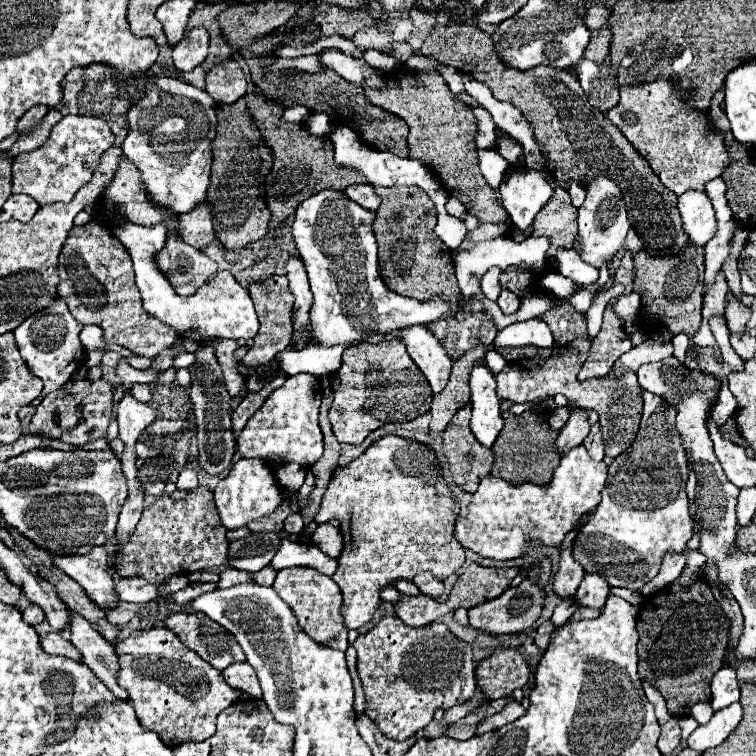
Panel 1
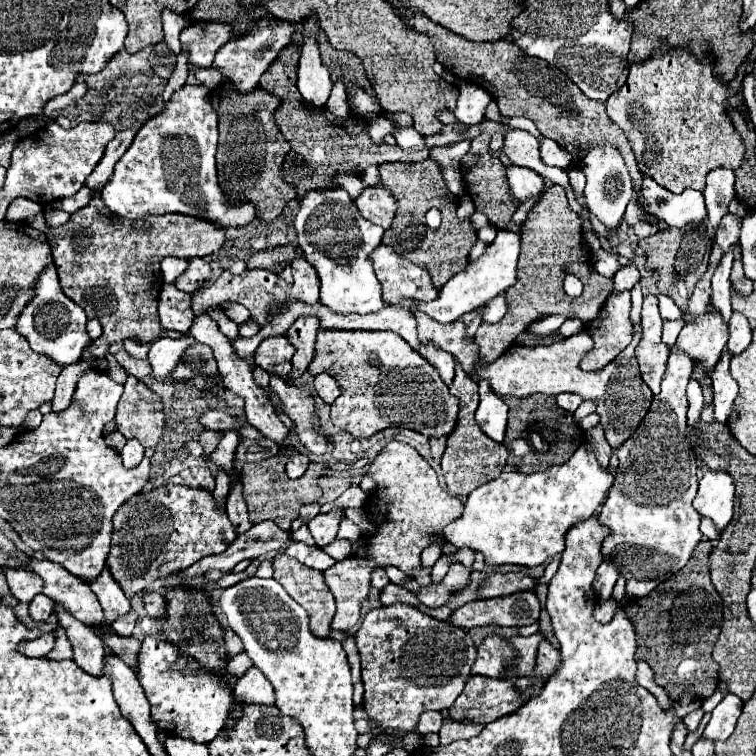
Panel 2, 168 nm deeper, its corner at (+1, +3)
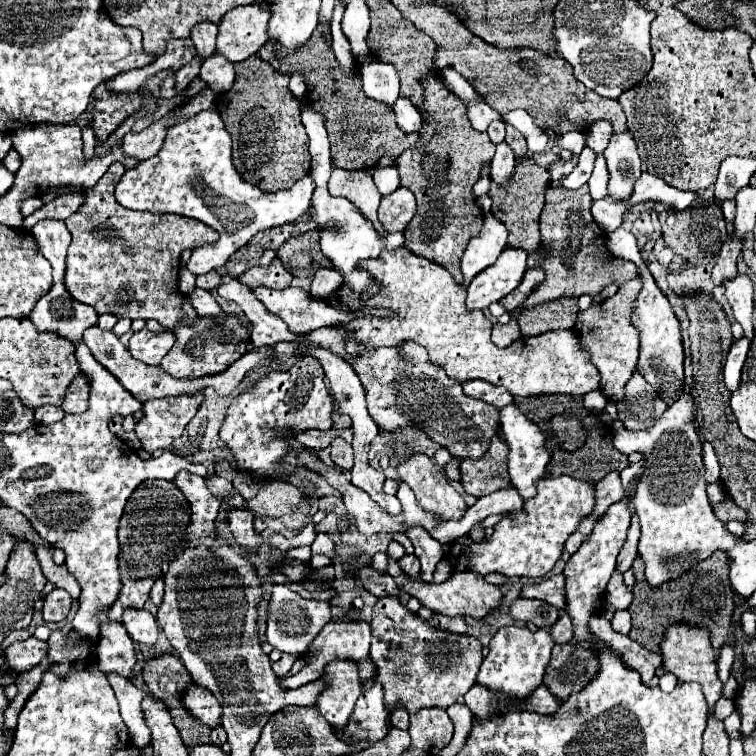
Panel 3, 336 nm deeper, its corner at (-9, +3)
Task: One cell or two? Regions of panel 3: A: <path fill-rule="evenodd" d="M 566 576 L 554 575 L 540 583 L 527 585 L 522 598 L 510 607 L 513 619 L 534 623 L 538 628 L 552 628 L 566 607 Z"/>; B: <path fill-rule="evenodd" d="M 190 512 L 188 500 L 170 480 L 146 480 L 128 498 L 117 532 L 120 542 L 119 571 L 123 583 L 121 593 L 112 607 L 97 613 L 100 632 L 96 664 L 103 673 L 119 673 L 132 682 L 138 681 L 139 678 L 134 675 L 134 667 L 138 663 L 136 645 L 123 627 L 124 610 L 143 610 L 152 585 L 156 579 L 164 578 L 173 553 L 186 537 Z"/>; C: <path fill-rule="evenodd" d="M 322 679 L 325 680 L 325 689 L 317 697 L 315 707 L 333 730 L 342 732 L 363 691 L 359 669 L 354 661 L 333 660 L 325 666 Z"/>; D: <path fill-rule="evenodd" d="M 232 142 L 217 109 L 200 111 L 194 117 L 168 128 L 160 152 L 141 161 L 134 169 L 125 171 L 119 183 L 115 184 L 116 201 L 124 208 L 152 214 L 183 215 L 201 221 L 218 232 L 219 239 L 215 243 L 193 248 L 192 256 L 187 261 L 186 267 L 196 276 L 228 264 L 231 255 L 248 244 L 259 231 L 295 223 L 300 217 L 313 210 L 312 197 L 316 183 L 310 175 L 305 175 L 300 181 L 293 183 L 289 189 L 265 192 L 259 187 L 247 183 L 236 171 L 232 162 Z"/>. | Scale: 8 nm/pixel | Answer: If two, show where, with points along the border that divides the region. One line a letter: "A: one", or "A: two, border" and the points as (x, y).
A: two, border (522, 598), (541, 599), (560, 610)
B: two, border (109, 608), (107, 615), (112, 620), (122, 624)
C: one
D: one

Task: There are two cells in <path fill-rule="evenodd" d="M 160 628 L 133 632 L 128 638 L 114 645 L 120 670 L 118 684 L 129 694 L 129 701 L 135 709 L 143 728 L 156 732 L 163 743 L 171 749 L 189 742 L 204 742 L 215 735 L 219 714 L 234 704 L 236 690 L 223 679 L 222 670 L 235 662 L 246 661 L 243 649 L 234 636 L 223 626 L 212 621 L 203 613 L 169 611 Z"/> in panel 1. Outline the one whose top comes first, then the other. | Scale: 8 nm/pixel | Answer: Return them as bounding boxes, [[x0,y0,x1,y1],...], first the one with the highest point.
[[162,611,246,670],[114,627,236,749]]

